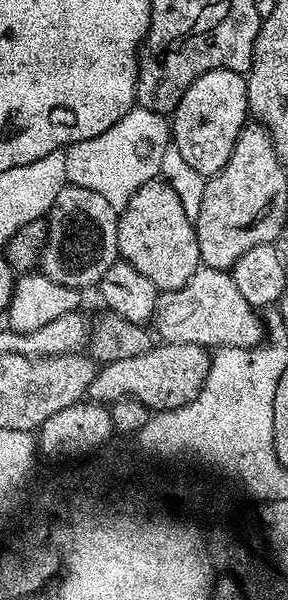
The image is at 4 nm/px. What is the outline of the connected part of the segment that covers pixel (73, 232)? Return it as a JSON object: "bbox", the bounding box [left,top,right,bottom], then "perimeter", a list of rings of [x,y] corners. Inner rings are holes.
{"bbox":[39,185,120,291],"perimeter":[[[65,185],[62,191],[58,191],[58,199],[50,207],[46,215],[48,222],[48,234],[44,250],[40,256],[39,268],[54,283],[65,284],[68,287],[87,291],[88,288],[99,286],[102,275],[106,275],[106,267],[110,267],[120,257],[118,247],[118,210],[110,207],[98,191],[86,191],[86,187],[77,185]]]}

